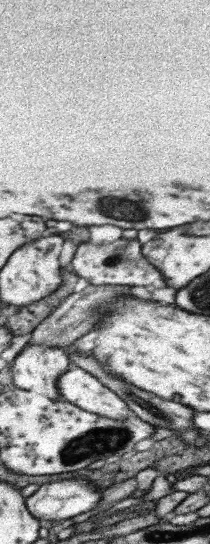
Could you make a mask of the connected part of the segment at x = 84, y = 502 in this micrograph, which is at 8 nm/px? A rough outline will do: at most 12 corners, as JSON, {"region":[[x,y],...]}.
{"region":[[83,478],[40,485],[24,502],[48,524],[91,510],[102,497]]}

